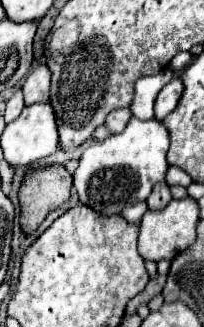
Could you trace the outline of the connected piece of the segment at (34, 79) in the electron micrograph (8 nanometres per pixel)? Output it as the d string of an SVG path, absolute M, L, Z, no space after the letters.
M45 63L37 65L23 83L25 105L33 105L39 101L49 101L49 85L51 85L51 71Z

